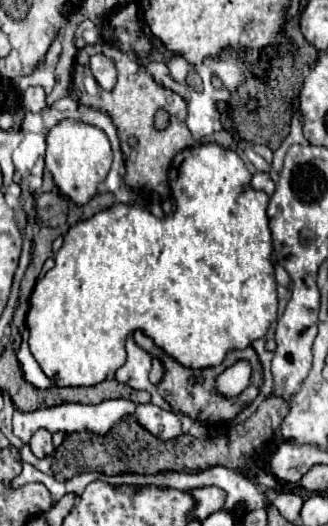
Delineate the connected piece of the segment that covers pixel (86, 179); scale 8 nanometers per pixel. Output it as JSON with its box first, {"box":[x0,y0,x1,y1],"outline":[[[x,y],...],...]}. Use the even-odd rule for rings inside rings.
{"box":[46,118,112,204],"outline":[[[66,118],[48,132],[46,144],[46,170],[52,172],[54,184],[76,204],[86,204],[98,192],[98,186],[104,182],[112,166],[112,148],[108,136],[92,124]]]}

